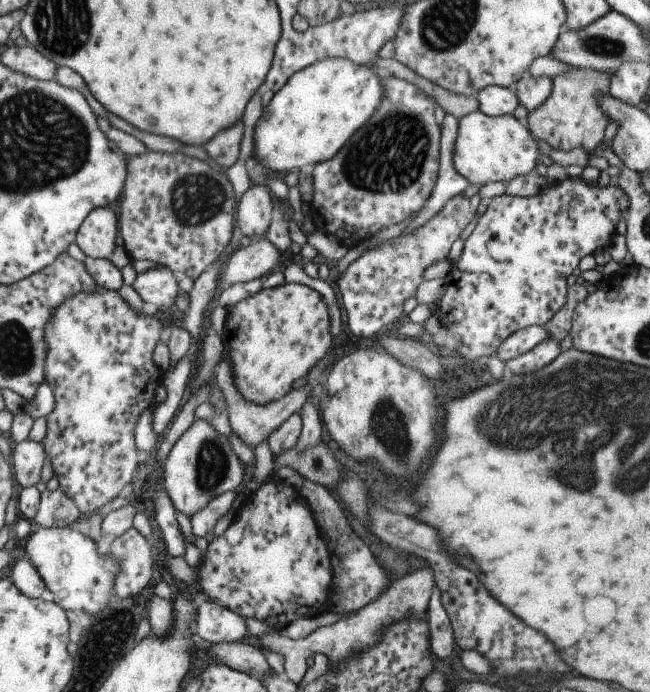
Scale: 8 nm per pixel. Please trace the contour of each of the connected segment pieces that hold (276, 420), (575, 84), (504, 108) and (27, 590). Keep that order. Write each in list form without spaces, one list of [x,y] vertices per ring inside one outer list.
[[[334,341],[334,346],[325,352],[325,356],[323,356],[315,366],[312,366],[311,370],[307,370],[307,376],[305,376],[307,382],[305,382],[305,386],[303,386],[301,390],[291,389],[281,400],[275,400],[274,403],[263,404],[263,406],[259,406],[259,404],[247,404],[247,400],[243,400],[243,396],[239,396],[239,392],[235,392],[235,388],[233,388],[233,383],[231,382],[231,366],[229,366],[229,363],[219,363],[215,371],[215,382],[223,395],[223,400],[225,400],[227,420],[229,421],[230,430],[233,432],[233,435],[241,440],[242,444],[244,443],[251,451],[254,450],[256,445],[261,441],[267,440],[267,436],[269,436],[279,424],[283,424],[291,414],[297,413],[301,409],[301,406],[305,400],[307,400],[307,396],[309,396],[310,392],[317,393],[319,386],[326,377],[323,370],[333,362],[335,349],[337,346],[341,346],[342,342],[343,341]]]
[[[571,69],[554,76],[551,92],[545,101],[527,114],[527,128],[533,139],[543,140],[552,149],[568,152],[573,148],[583,148],[586,153],[595,150],[603,138],[603,130],[609,124],[603,116],[597,96],[608,94],[607,84],[612,72]]]
[[[495,84],[479,88],[479,92],[475,92],[475,99],[478,102],[478,111],[491,117],[512,115],[518,105],[513,92]]]
[[[25,557],[13,565],[9,580],[20,593],[27,597],[44,601],[51,600],[52,594],[44,587],[43,581],[38,577],[35,567],[31,566]]]

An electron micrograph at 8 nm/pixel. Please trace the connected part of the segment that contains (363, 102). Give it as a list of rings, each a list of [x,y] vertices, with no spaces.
[[[325,58],[295,72],[262,108],[253,130],[254,162],[285,175],[305,164],[329,160],[349,134],[366,123],[381,104],[383,92],[374,66],[355,64],[347,58]]]

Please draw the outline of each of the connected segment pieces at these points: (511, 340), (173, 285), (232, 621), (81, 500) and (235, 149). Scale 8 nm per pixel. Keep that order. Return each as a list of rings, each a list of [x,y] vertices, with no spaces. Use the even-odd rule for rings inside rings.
[[[530,325],[527,328],[513,332],[511,336],[507,336],[507,340],[503,340],[503,344],[499,344],[495,355],[499,360],[506,363],[508,360],[521,356],[531,348],[535,348],[537,344],[545,342],[545,338],[549,337],[549,332],[543,326]]]
[[[163,265],[153,266],[141,274],[136,274],[132,288],[145,304],[152,304],[155,309],[167,313],[170,306],[175,302],[177,296],[178,276]]]
[[[207,599],[201,601],[197,610],[194,629],[201,640],[211,644],[243,640],[247,632],[243,617]]]
[[[101,287],[95,292],[75,292],[47,320],[43,381],[53,392],[55,406],[45,418],[46,432],[40,444],[51,462],[58,489],[73,500],[81,517],[105,511],[110,500],[131,488],[133,472],[141,461],[133,430],[139,414],[155,404],[155,388],[161,385],[163,373],[153,363],[151,353],[165,335],[166,329],[154,315],[133,312],[116,290]]]
[[[239,120],[231,128],[225,128],[217,136],[213,136],[203,146],[207,156],[219,168],[227,169],[235,164],[235,160],[239,156],[239,142],[241,142],[242,132],[242,120]]]

